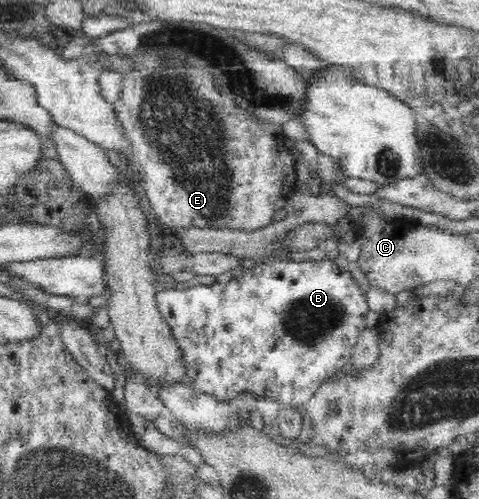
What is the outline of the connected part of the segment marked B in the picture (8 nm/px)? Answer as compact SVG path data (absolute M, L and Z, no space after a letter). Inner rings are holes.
M267 259L253 269L244 269L243 281L231 279L229 283L191 284L185 291L159 291L156 307L182 349L187 376L197 390L227 402L235 402L239 393L250 391L257 399L271 399L295 408L303 407L323 382L349 364L353 347L367 329L367 313L371 311L353 273L343 271L329 259Z

